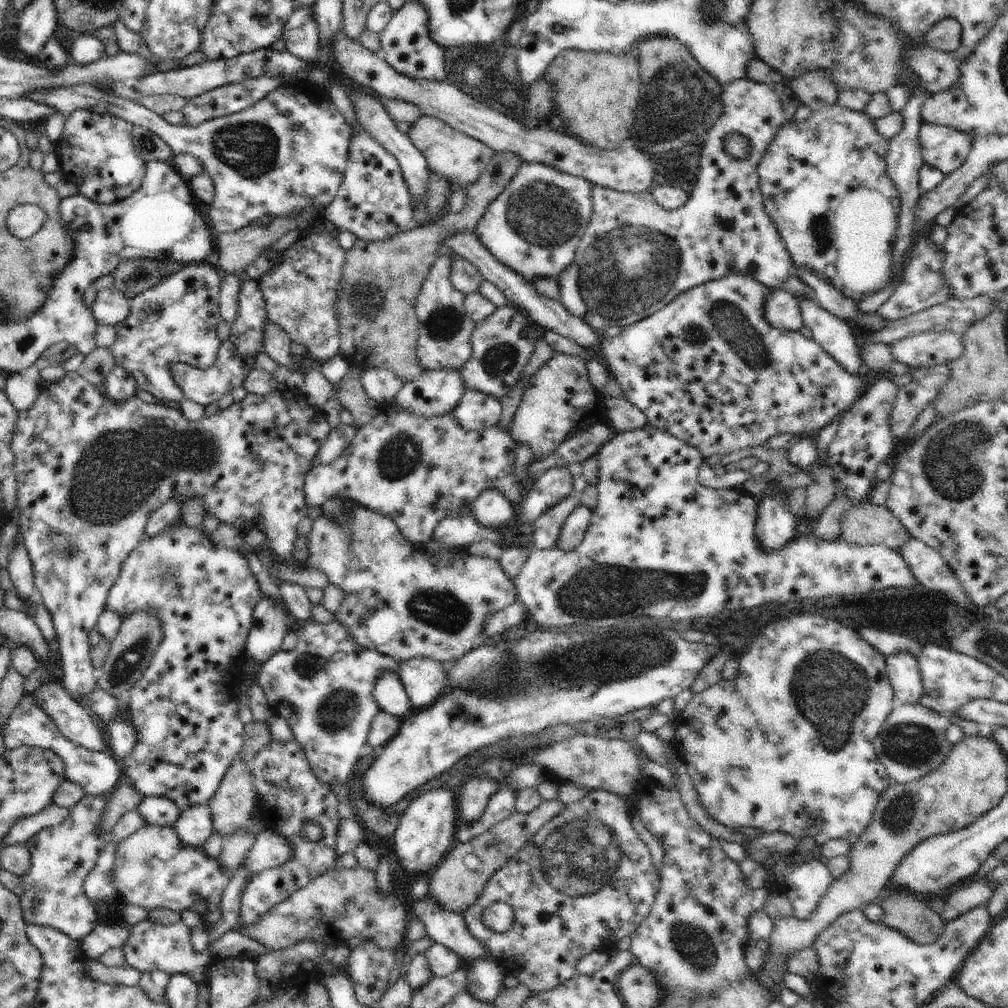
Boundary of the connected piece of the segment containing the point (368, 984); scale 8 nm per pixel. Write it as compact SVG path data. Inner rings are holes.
M362 942L351 951L345 973L352 980L356 1000L361 1006L375 1007L388 989L390 972L396 967L395 951L382 950L374 942Z

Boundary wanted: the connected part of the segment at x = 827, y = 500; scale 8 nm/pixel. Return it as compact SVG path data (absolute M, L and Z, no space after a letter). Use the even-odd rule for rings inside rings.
M820 464L812 475L815 479L807 488L806 516L808 520L816 522L826 510L826 506L832 504L832 500L836 498L836 481L831 476L831 469L824 464Z

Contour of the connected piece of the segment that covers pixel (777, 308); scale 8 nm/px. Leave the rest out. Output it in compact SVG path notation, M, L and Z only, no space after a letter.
M772 289L764 304L764 318L774 328L800 331L804 325L800 297L786 290Z

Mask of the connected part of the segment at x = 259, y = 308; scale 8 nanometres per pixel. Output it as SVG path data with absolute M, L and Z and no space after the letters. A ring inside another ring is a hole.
M243 276L238 292L238 316L231 324L230 336L220 344L216 362L206 370L185 363L174 363L170 366L172 378L183 391L183 399L192 400L205 408L244 384L246 376L259 366L256 362L258 354L264 351L264 324L269 321L266 314L264 298L257 281Z

